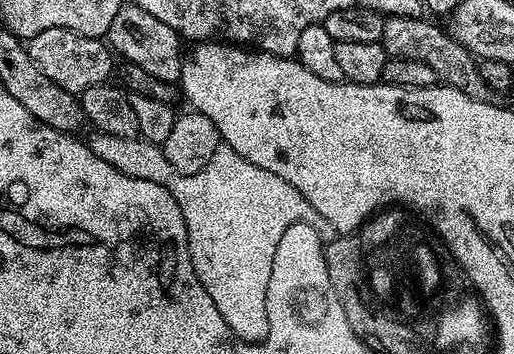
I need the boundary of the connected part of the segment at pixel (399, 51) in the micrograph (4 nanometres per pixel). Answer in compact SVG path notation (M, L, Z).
M407 17L386 18L383 25L383 37L381 42L385 52L394 59L410 59L411 61L423 61L437 74L438 80L446 87L454 87L455 90L470 95L473 99L481 99L485 103L494 102L495 92L487 85L485 78L477 68L478 60L472 53L454 39L448 30L436 27L428 23L428 18L408 19Z

